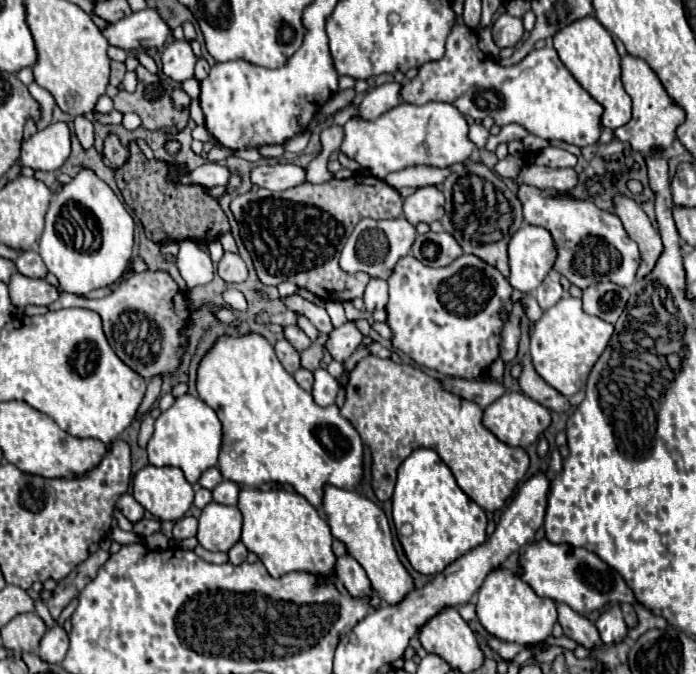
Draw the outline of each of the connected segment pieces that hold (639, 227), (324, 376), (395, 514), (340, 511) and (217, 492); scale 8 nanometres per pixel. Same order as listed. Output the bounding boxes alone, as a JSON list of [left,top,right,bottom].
[[614,196,662,278],[312,368,338,406],[392,448,486,574],[324,486,414,604],[212,480,240,506]]

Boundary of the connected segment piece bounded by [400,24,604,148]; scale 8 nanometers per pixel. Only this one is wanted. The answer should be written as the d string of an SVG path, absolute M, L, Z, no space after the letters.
M456 24L448 36L448 42L446 42L446 56L438 62L424 64L412 80L404 82L400 88L400 100L408 102L408 104L448 102L448 104L456 106L464 116L470 116L476 122L484 120L486 116L492 116L496 120L496 124L500 124L500 126L516 122L516 124L524 126L534 136L540 136L544 140L550 140L550 138L564 140L564 142L574 144L578 148L598 142L600 132L602 132L600 118L602 118L604 108L576 82L576 78L568 72L568 68L562 64L562 60L558 58L556 50L552 46L532 50L522 62L504 68L496 60L486 58L484 52L470 52L468 54L462 50L462 38L470 38L470 32L472 30L468 26Z

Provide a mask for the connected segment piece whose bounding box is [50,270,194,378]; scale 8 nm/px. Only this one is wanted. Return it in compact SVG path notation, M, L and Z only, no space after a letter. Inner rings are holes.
M144 270L130 276L114 292L98 300L84 300L76 294L62 292L60 298L50 304L50 310L80 306L100 314L104 322L104 334L116 352L116 356L138 372L142 378L152 376L172 376L176 374L182 354L186 352L186 330L192 326L190 316L194 314L194 304L186 292L172 280L164 270ZM184 328L184 334L182 334Z

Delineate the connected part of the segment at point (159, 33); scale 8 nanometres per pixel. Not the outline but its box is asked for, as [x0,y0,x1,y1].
[104,8,172,50]

